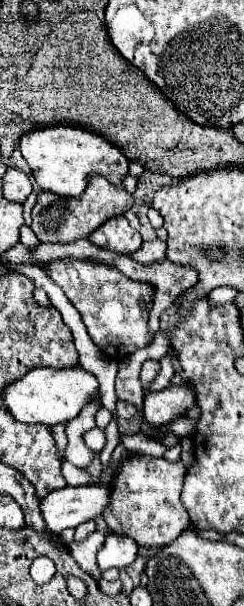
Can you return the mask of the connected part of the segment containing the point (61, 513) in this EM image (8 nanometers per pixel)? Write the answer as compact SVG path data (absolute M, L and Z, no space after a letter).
M92 483L82 487L64 487L52 491L40 501L42 517L50 531L60 533L68 527L78 527L104 513L110 503L110 487Z

